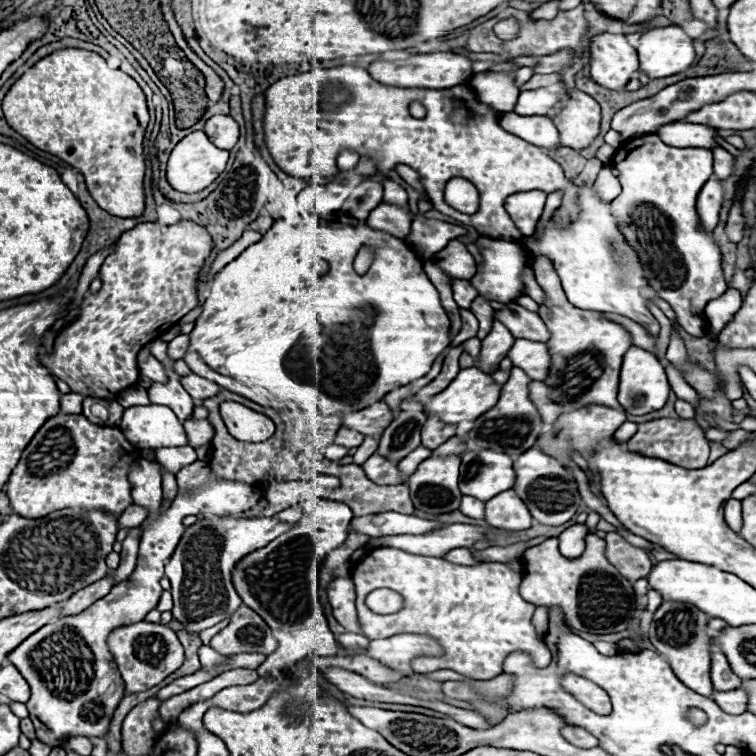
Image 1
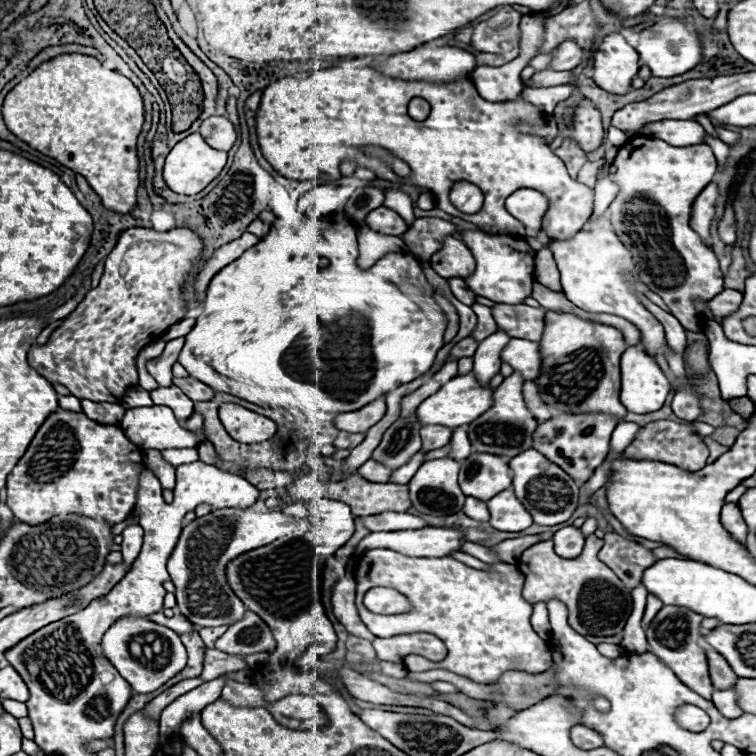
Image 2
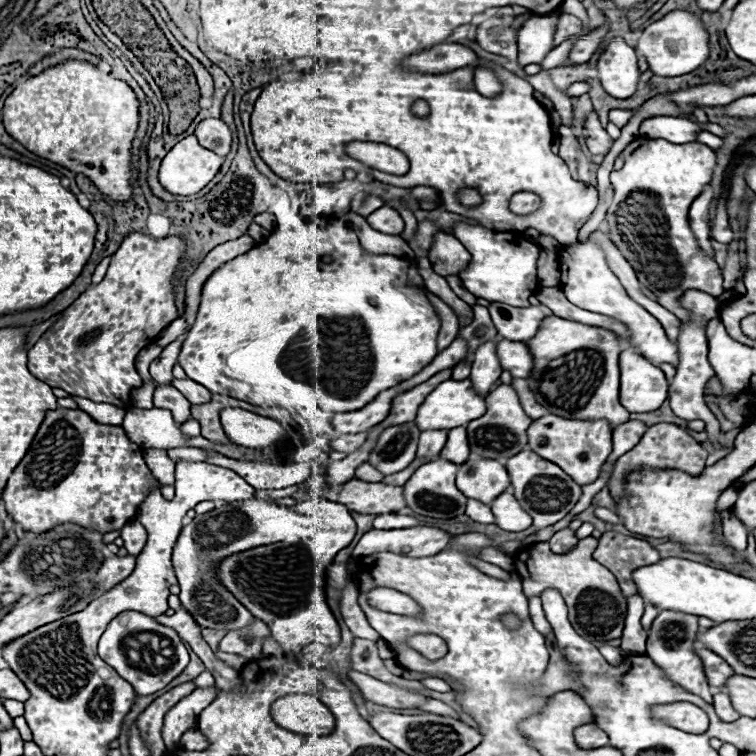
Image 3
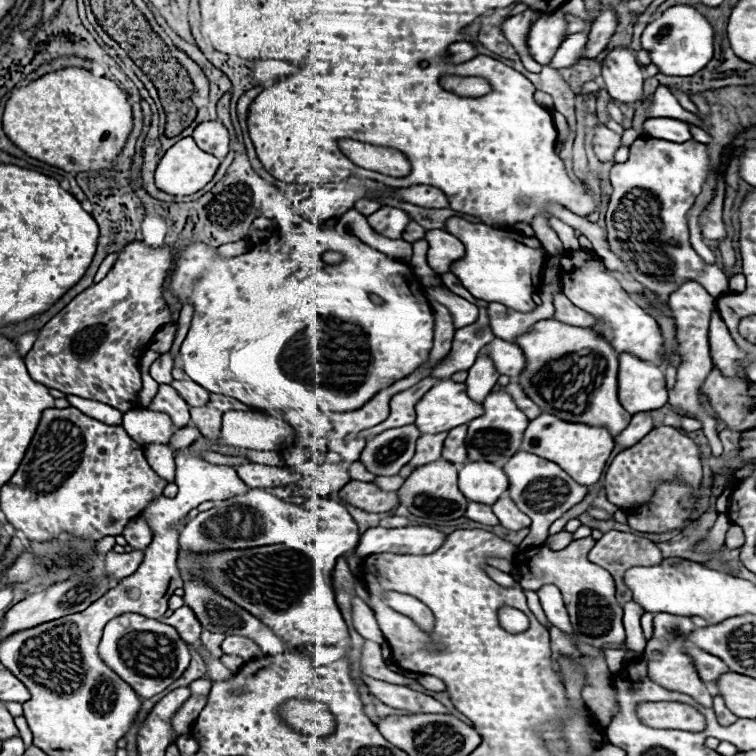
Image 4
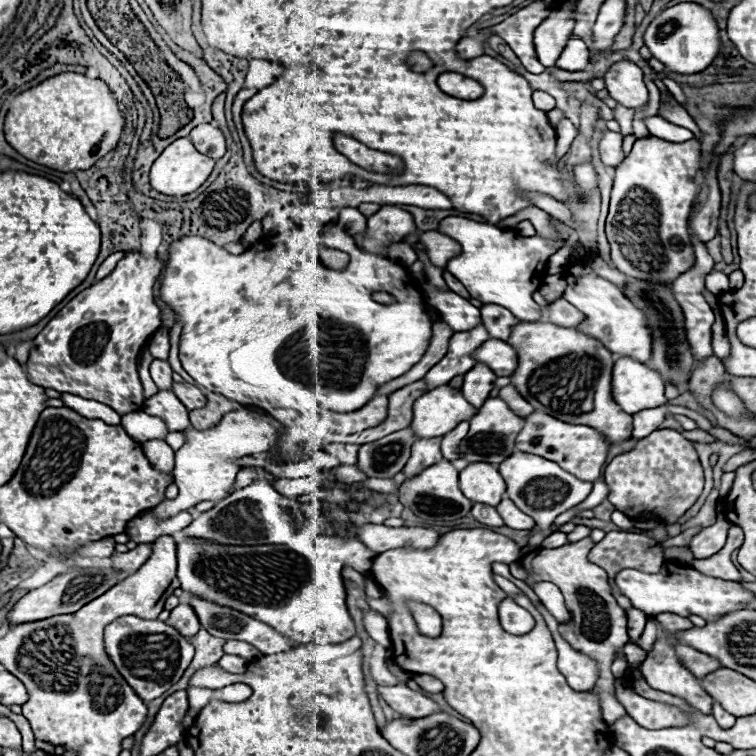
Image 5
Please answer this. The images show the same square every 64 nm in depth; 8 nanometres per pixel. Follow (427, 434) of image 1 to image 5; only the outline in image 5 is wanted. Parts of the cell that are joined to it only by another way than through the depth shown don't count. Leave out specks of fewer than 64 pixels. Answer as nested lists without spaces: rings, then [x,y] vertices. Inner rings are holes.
[[[430,438],[430,440],[418,440],[412,446],[412,454],[410,460],[404,466],[404,474],[406,480],[414,478],[416,474],[420,474],[420,470],[436,464],[442,460],[442,452],[440,452],[440,440],[442,438]]]

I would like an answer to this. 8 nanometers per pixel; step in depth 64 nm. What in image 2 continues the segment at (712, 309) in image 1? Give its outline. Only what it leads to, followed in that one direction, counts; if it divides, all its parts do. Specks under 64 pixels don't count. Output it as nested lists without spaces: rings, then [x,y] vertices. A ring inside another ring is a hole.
[[[724,290],[720,292],[718,296],[714,296],[710,300],[710,306],[712,306],[712,314],[714,314],[714,320],[716,322],[722,322],[722,318],[726,314],[732,314],[742,302],[742,294],[738,290]]]

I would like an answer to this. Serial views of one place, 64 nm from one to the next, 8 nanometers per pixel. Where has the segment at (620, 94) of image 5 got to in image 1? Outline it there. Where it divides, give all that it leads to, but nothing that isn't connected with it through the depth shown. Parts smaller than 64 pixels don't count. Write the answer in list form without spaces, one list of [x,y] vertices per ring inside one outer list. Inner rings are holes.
[[[598,34],[590,44],[592,80],[608,90],[624,90],[628,80],[638,72],[636,50],[624,34]]]

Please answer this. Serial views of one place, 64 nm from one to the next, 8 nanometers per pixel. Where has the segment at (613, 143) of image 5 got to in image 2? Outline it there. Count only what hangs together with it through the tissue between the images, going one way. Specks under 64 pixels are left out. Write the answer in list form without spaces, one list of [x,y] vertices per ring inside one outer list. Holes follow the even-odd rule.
[[[582,102],[576,110],[572,128],[568,130],[570,138],[580,144],[584,152],[594,152],[604,142],[604,130],[600,124],[600,112],[592,102]]]

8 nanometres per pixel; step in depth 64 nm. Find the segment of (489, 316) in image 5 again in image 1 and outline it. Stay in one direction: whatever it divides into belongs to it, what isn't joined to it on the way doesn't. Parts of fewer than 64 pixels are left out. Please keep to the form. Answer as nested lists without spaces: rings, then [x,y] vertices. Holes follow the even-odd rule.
[[[514,303],[506,304],[502,310],[494,312],[494,318],[502,322],[514,338],[528,338],[534,342],[548,340],[548,328],[537,312],[531,312]]]

